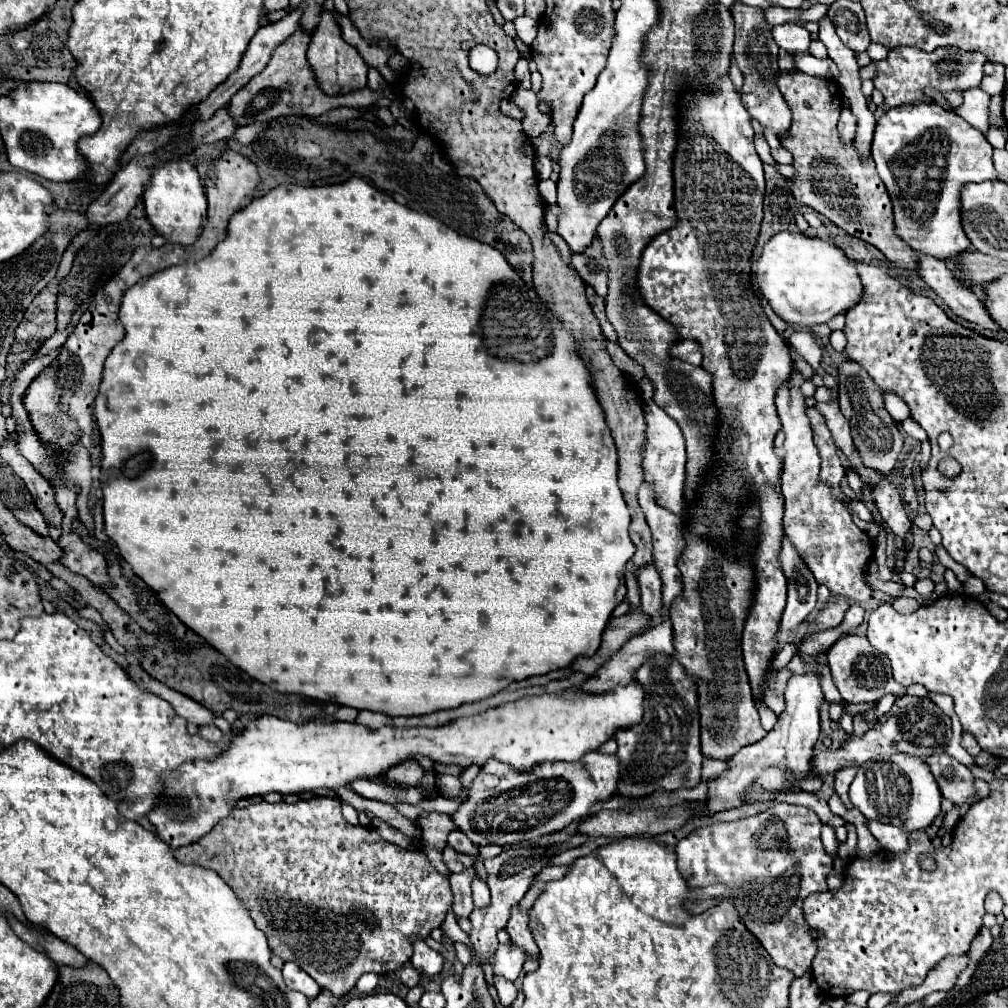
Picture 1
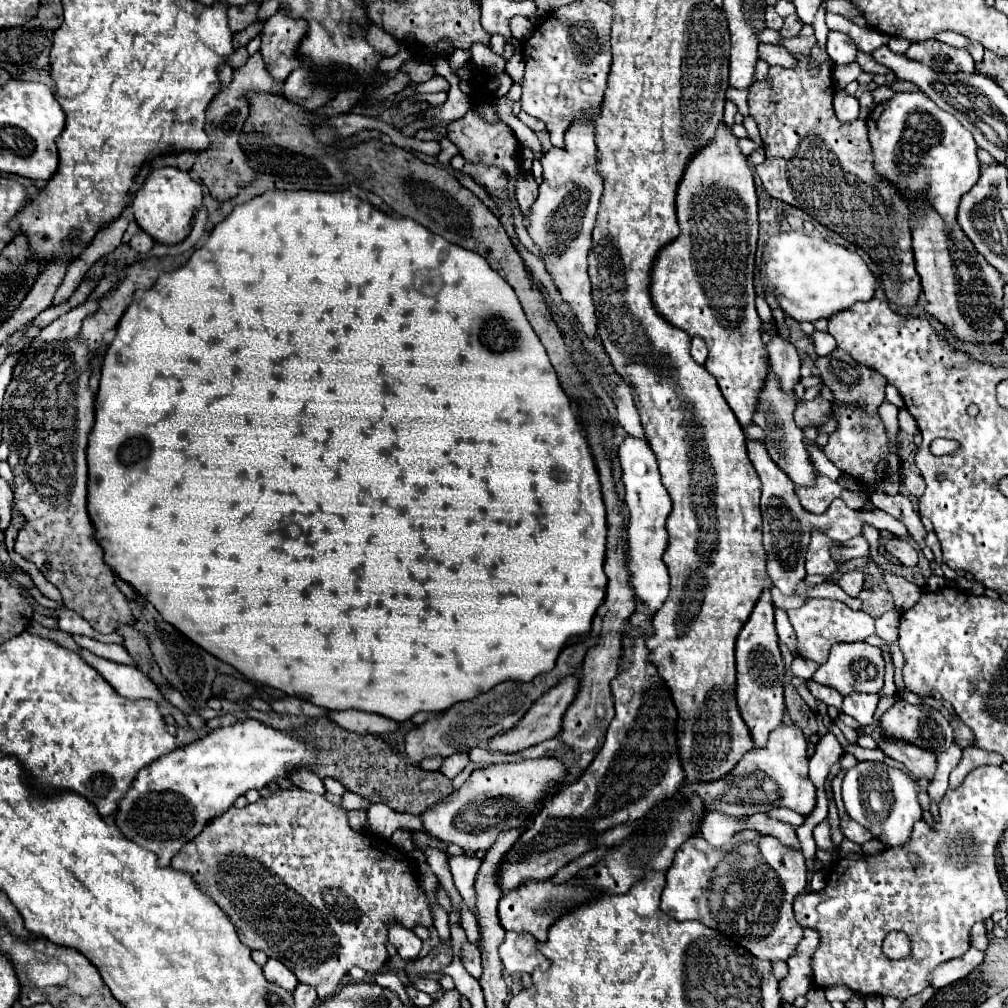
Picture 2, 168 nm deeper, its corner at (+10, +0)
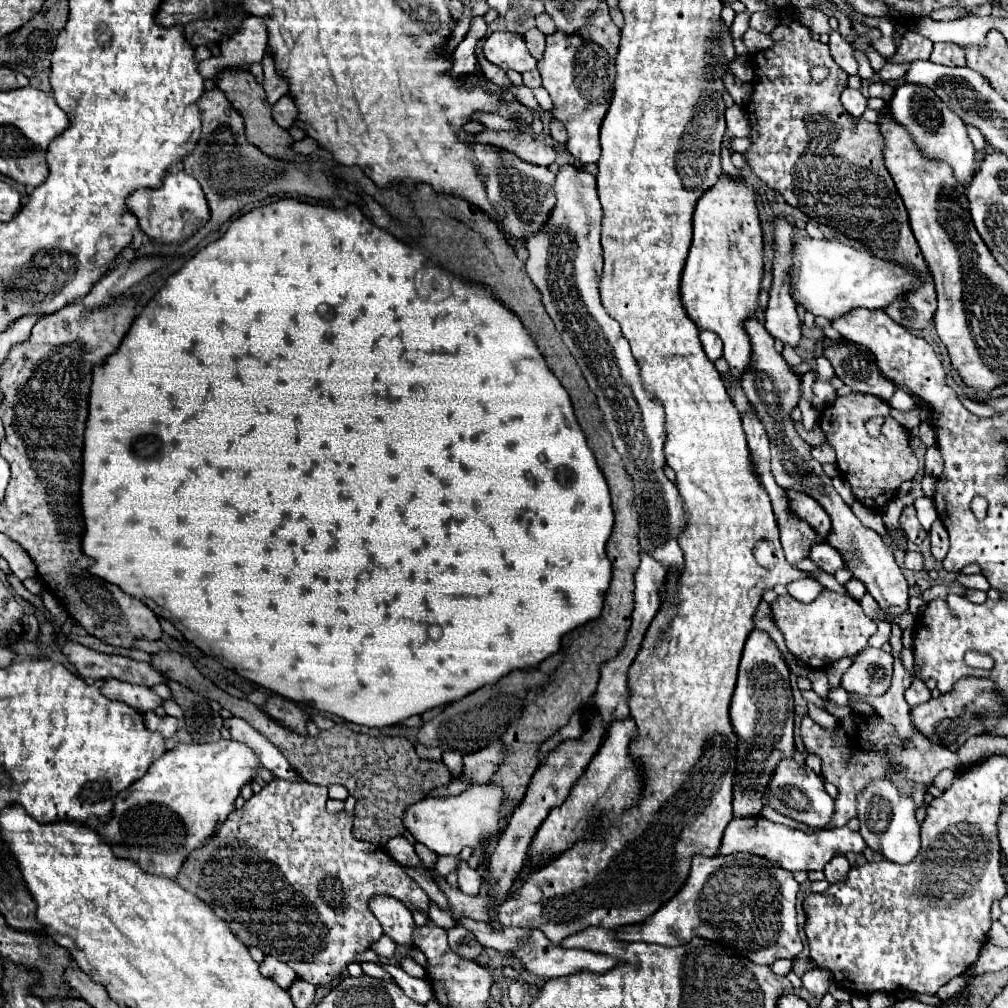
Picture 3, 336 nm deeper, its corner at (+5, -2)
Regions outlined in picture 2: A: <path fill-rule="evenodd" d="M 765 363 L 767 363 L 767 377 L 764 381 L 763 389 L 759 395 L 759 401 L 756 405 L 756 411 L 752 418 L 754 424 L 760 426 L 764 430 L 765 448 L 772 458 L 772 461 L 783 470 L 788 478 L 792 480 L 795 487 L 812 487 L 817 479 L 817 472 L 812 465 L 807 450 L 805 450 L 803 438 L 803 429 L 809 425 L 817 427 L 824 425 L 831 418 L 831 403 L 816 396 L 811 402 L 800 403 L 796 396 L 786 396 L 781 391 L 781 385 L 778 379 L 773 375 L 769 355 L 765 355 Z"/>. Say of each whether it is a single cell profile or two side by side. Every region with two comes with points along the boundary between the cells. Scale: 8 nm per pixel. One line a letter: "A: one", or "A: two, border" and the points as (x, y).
A: two, border (799, 402), (793, 409), (792, 416), (793, 420), (802, 429)

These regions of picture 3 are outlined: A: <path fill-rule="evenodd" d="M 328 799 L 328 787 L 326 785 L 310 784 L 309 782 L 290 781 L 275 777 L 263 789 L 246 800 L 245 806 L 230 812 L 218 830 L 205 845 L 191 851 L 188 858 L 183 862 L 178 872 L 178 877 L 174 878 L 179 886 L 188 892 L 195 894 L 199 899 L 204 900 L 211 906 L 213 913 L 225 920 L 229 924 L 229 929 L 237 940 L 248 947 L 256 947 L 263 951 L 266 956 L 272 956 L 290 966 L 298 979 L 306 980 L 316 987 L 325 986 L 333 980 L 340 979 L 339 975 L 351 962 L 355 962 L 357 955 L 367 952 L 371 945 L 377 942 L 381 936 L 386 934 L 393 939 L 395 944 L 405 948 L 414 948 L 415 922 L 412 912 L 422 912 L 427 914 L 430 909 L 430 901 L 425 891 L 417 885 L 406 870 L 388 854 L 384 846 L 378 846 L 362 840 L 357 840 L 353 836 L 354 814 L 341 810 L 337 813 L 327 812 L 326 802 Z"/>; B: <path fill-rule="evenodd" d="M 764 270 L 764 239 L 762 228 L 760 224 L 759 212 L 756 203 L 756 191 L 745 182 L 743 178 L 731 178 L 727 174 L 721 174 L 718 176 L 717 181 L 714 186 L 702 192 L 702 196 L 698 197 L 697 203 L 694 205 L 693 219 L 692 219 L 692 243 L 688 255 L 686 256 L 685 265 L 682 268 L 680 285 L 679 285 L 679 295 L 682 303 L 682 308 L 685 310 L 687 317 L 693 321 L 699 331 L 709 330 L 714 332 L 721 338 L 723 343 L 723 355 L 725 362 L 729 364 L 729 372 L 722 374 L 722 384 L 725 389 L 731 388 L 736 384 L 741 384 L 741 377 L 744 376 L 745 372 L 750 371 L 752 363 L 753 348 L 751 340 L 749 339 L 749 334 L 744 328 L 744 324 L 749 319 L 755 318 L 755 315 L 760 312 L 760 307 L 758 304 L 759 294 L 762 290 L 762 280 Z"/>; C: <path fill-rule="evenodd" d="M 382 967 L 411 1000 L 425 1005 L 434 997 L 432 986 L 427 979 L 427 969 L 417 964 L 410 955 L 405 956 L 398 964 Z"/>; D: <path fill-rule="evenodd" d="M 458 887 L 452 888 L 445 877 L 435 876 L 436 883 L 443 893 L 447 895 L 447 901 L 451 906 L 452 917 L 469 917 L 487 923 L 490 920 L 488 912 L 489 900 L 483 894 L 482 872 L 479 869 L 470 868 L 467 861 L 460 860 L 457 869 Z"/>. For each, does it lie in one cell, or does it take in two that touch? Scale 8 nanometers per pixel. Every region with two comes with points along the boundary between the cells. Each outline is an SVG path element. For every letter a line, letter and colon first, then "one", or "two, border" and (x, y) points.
A: two, border (411, 913), (394, 897), (374, 897), (369, 902), (369, 908), (380, 923), (384, 933)
B: one
C: two, border (398, 963), (410, 975), (426, 979)
D: two, border (458, 886), (468, 895), (473, 896), (481, 893)

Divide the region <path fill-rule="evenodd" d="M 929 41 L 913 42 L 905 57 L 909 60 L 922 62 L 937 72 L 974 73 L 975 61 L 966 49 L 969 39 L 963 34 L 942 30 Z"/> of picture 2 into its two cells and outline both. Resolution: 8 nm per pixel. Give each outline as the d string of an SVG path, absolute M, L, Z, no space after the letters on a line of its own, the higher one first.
M942 30L940 33L937 33L934 38L950 46L954 46L955 48L966 49L966 46L968 46L969 42L969 39L966 38L963 34L961 35L955 32L951 32L951 30Z
M937 39L913 42L905 53L905 57L922 62L925 66L942 73L958 71L974 73L976 71L975 61L967 49L955 48Z

